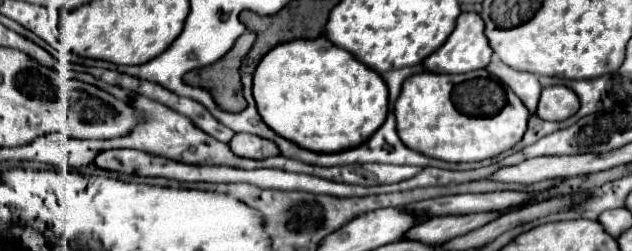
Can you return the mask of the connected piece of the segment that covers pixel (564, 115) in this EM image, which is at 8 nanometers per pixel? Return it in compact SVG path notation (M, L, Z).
M564 85L558 87L546 87L542 89L542 97L538 103L538 117L544 121L564 121L572 117L578 111L578 97L574 97L572 89L566 89Z

